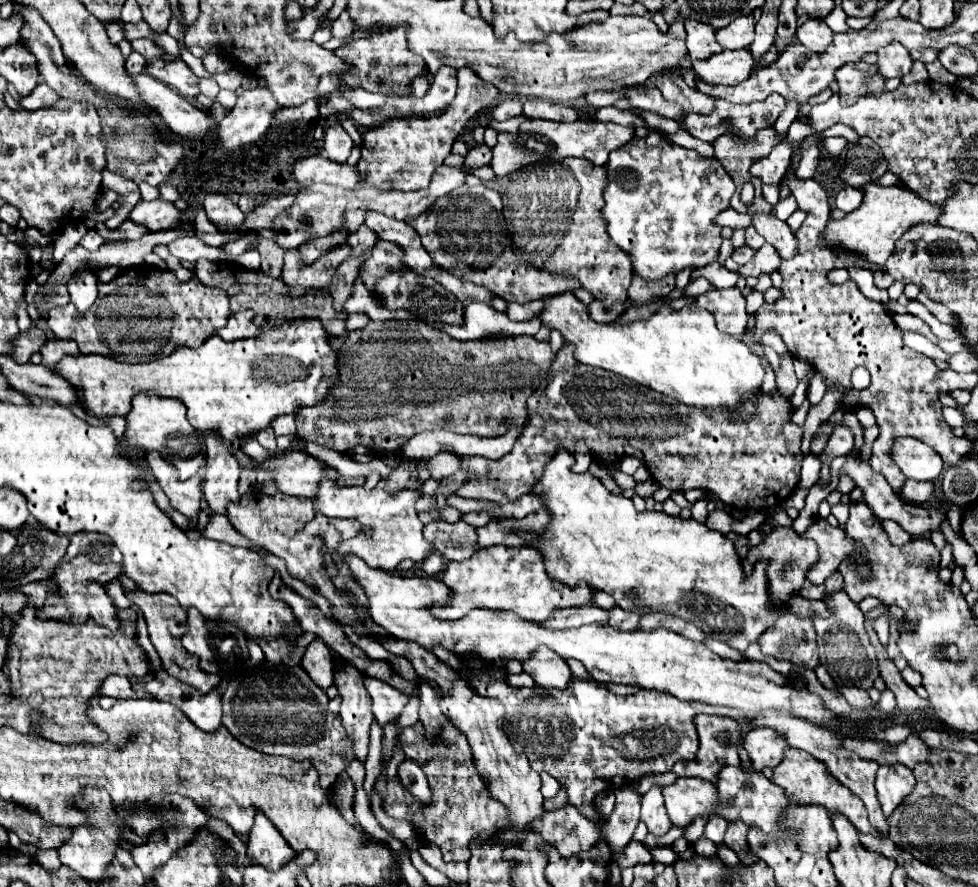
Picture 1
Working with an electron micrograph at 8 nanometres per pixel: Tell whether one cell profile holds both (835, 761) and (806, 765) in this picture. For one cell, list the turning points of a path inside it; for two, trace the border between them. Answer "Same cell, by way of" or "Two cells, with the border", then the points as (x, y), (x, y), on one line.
Two cells, with the border (790, 747), (804, 750), (808, 752), (808, 755), (813, 755), (817, 760), (824, 762), (827, 770), (841, 784), (849, 788), (855, 796)

